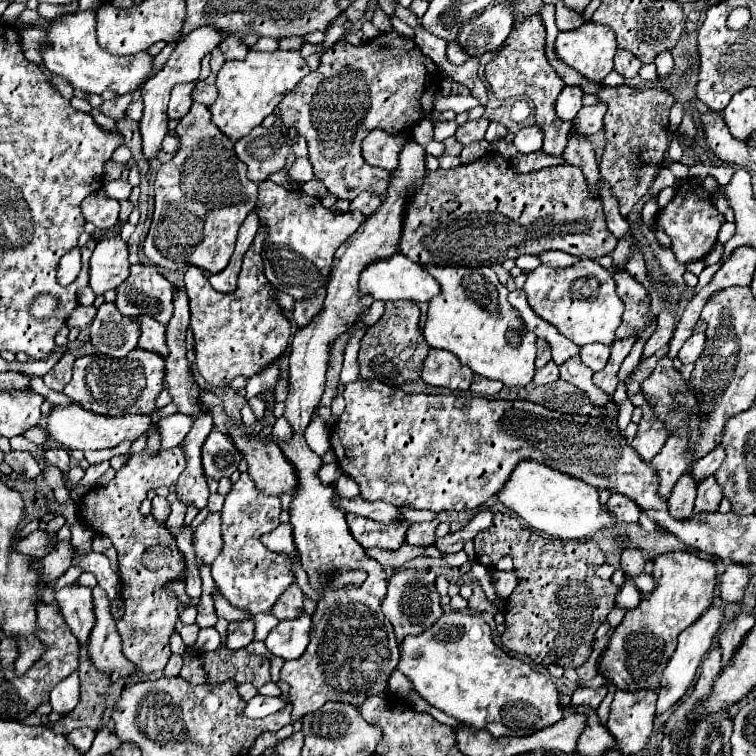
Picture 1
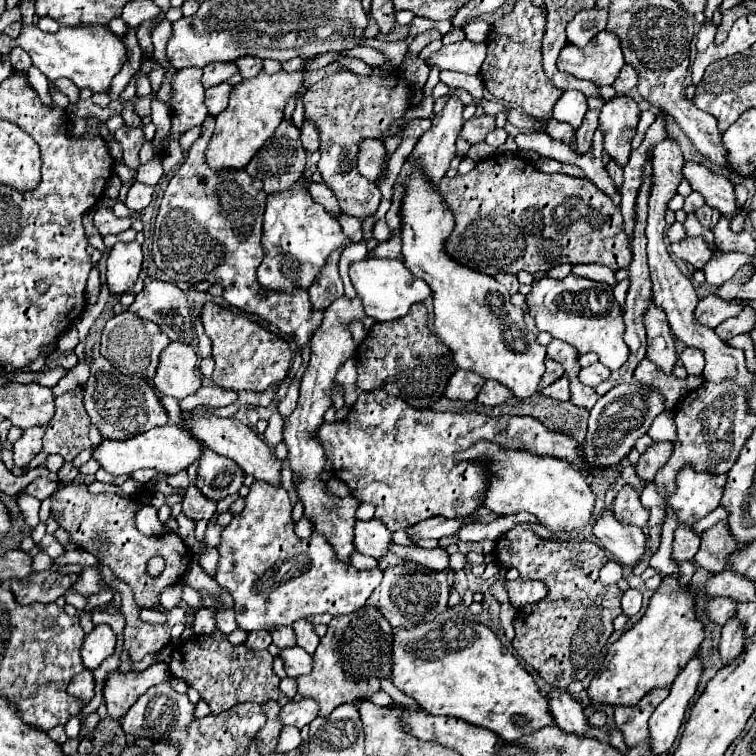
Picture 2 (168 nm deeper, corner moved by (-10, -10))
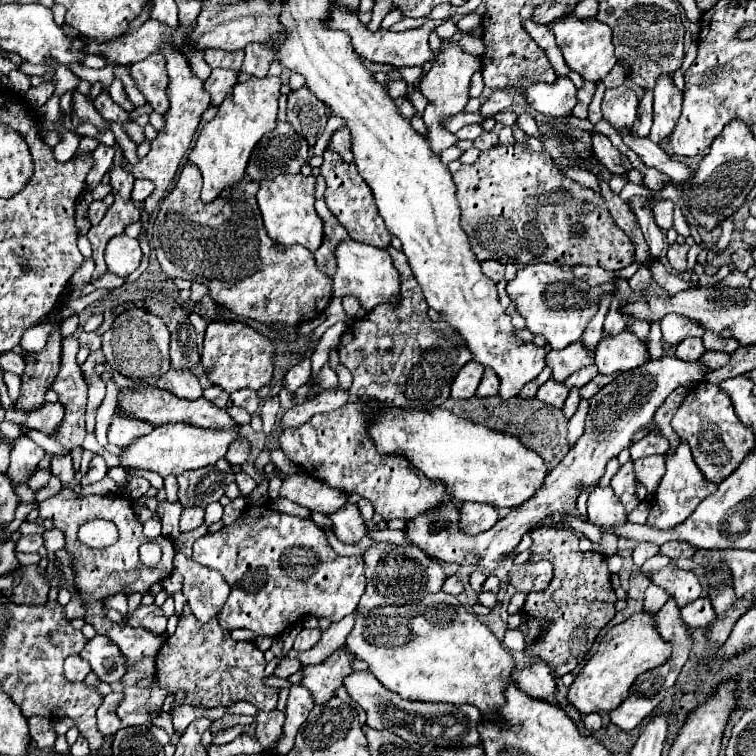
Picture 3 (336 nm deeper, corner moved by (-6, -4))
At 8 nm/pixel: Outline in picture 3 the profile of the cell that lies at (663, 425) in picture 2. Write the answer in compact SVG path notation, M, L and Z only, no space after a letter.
M681 442L675 450L675 454L667 456L667 472L659 482L659 488L653 496L651 502L651 514L647 524L659 530L667 530L673 528L677 524L681 524L685 518L689 518L693 514L693 510L701 504L703 498L707 498L711 492L715 492L717 484L711 484L697 468L697 464L691 458L691 450L687 442Z

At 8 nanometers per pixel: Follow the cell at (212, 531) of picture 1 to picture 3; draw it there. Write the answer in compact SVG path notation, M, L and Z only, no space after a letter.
M219 502L209 504L209 506L205 508L205 524L209 526L209 524L213 524L213 522L219 522L219 520L221 520L221 514L223 514L223 506L221 506Z

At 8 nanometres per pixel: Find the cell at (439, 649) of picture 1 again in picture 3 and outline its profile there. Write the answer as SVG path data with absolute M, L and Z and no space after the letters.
M443 590L427 594L419 602L379 606L369 614L357 614L345 646L367 662L367 670L385 688L401 698L475 704L487 718L497 716L497 708L503 706L503 688L511 682L511 654L475 614Z

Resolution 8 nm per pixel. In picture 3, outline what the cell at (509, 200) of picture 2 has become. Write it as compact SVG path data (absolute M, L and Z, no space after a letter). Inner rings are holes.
M523 144L495 146L481 152L475 164L461 166L453 174L453 182L457 186L457 200L461 208L461 228L467 232L471 248L479 262L499 260L501 264L515 264L519 268L541 262L561 268L601 266L613 272L633 262L633 244L629 242L625 232L613 222L605 200L593 190L563 176L559 168L551 164L551 156L547 152L535 152ZM575 216L583 216L583 224L587 224L587 236L583 240L575 240L571 236L571 220L575 220Z

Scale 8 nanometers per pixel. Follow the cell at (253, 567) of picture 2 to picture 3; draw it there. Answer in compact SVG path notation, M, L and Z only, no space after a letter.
M267 506L247 508L233 524L223 526L215 534L205 534L199 538L193 548L193 560L211 570L217 570L231 586L231 594L217 614L219 624L227 630L249 628L257 636L275 638L305 614L317 618L323 616L331 622L337 622L355 612L365 588L361 556L339 556L329 546L323 528L313 520L281 514Z

